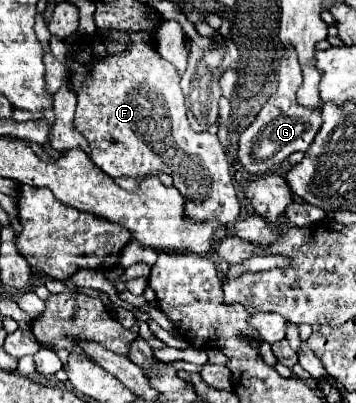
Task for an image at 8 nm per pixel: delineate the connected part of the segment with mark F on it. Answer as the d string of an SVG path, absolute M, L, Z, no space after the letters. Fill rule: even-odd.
M99 31L93 35L93 45L79 45L71 55L69 81L77 93L77 113L75 127L91 145L93 163L103 169L109 177L133 177L143 179L157 173L169 173L175 187L185 197L187 217L195 221L223 221L233 225L239 217L239 199L229 175L229 165L223 147L211 133L197 133L191 129L185 115L185 101L179 87L179 75L175 67L165 61L155 45L149 45L149 35L145 33L115 33Z

